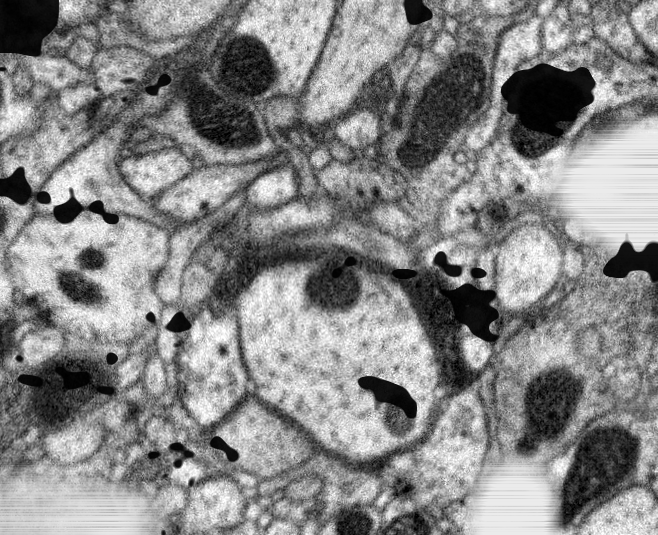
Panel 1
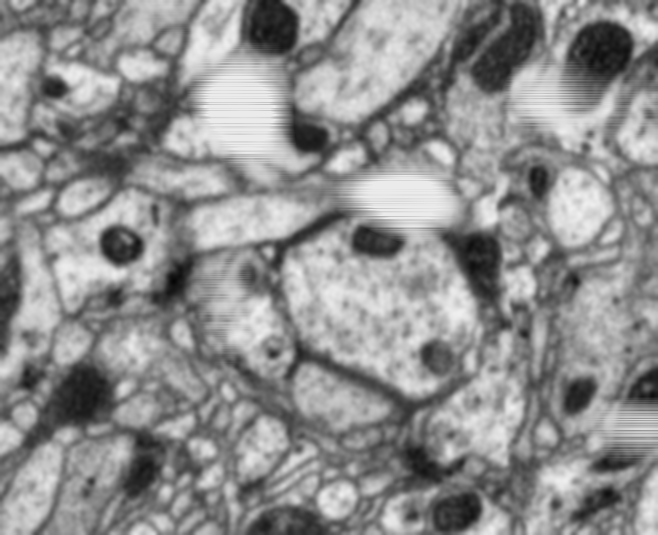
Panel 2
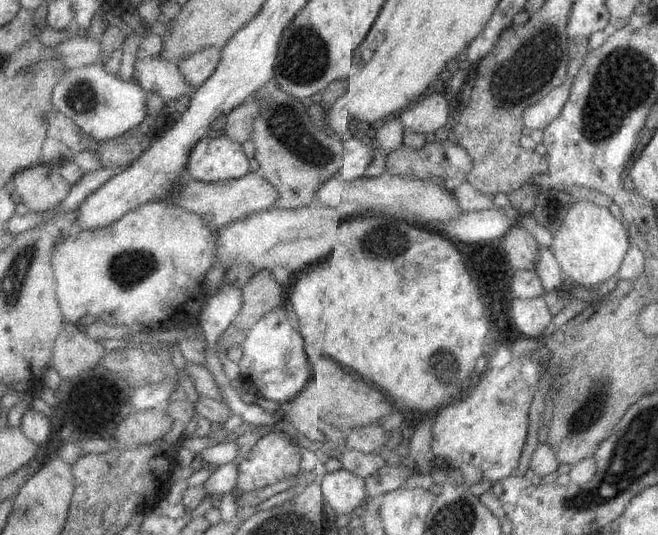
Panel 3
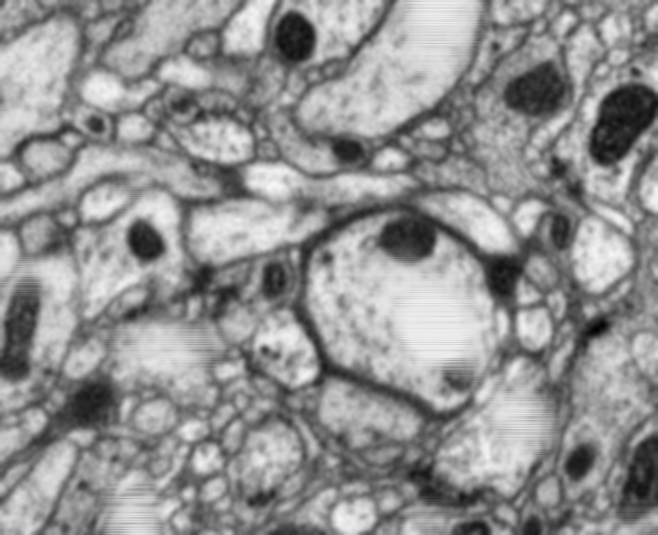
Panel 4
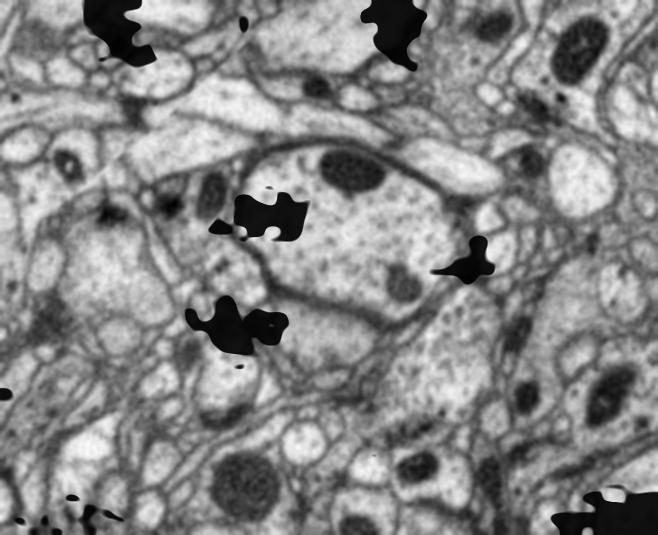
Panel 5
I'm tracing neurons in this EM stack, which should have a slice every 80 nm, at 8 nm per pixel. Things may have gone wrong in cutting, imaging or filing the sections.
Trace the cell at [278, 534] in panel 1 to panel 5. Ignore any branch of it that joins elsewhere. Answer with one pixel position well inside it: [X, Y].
[304, 443]

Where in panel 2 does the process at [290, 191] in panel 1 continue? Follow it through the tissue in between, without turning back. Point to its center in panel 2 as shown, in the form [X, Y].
[346, 159]

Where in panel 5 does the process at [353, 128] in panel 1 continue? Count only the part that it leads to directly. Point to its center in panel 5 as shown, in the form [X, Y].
[393, 71]

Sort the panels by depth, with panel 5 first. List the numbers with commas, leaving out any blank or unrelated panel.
5, 4, 2, 3, 1

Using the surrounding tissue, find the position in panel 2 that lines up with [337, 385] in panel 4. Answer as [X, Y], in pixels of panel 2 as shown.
[314, 372]

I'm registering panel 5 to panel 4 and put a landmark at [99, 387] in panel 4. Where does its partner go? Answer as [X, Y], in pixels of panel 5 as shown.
[60, 302]

